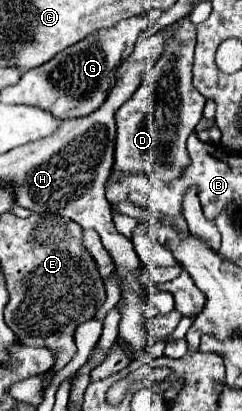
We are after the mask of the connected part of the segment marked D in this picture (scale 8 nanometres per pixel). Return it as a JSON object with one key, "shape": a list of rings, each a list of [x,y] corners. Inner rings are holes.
{"shape":[[[190,16],[164,28],[168,34],[162,56],[156,64],[142,74],[138,90],[116,112],[116,152],[114,170],[118,176],[124,172],[146,172],[168,182],[182,174],[188,166],[186,138],[194,134],[202,118],[206,98],[192,84],[192,56],[194,56],[194,24]]]}

